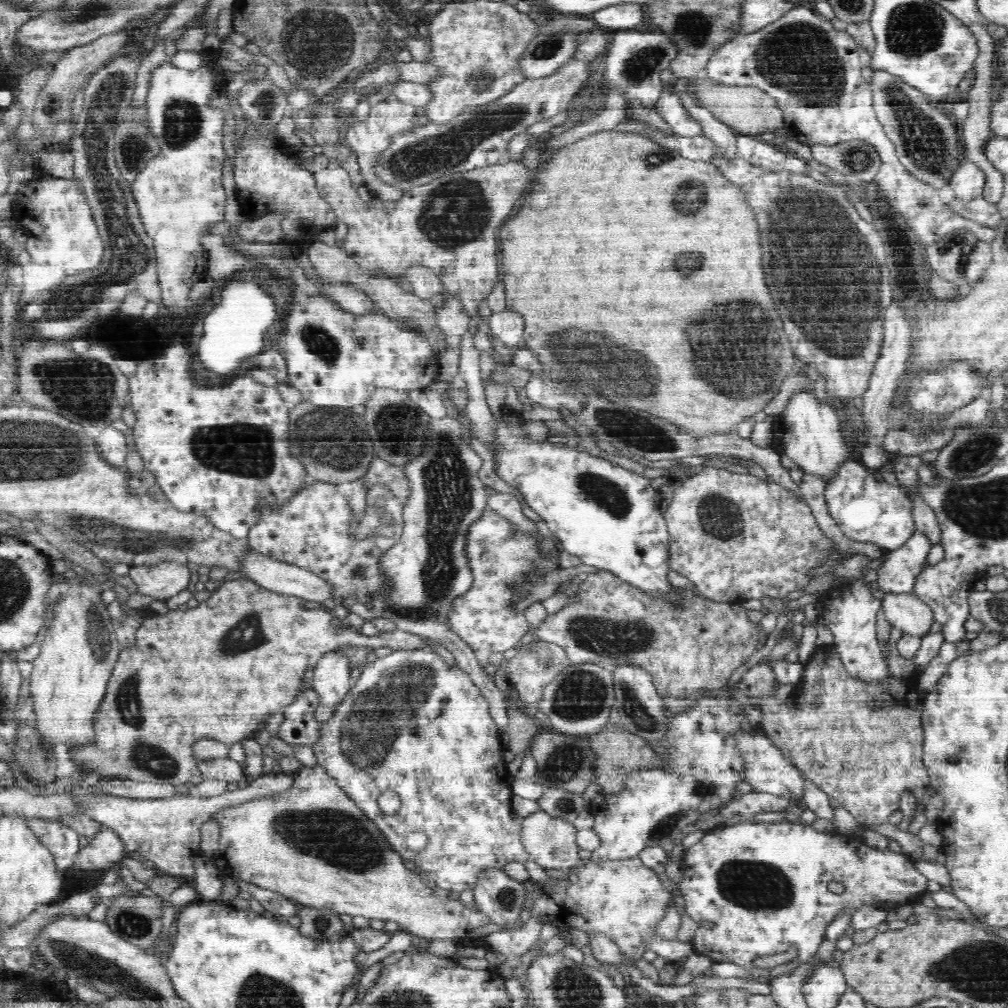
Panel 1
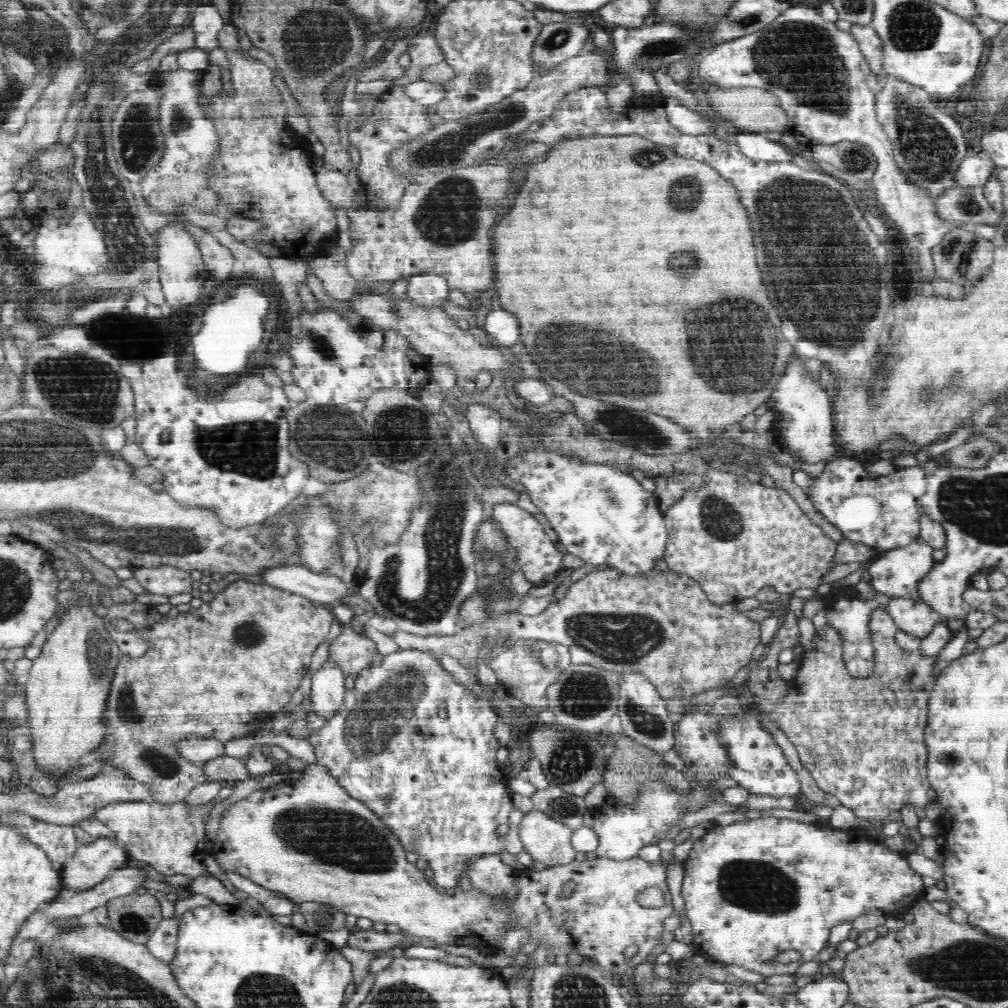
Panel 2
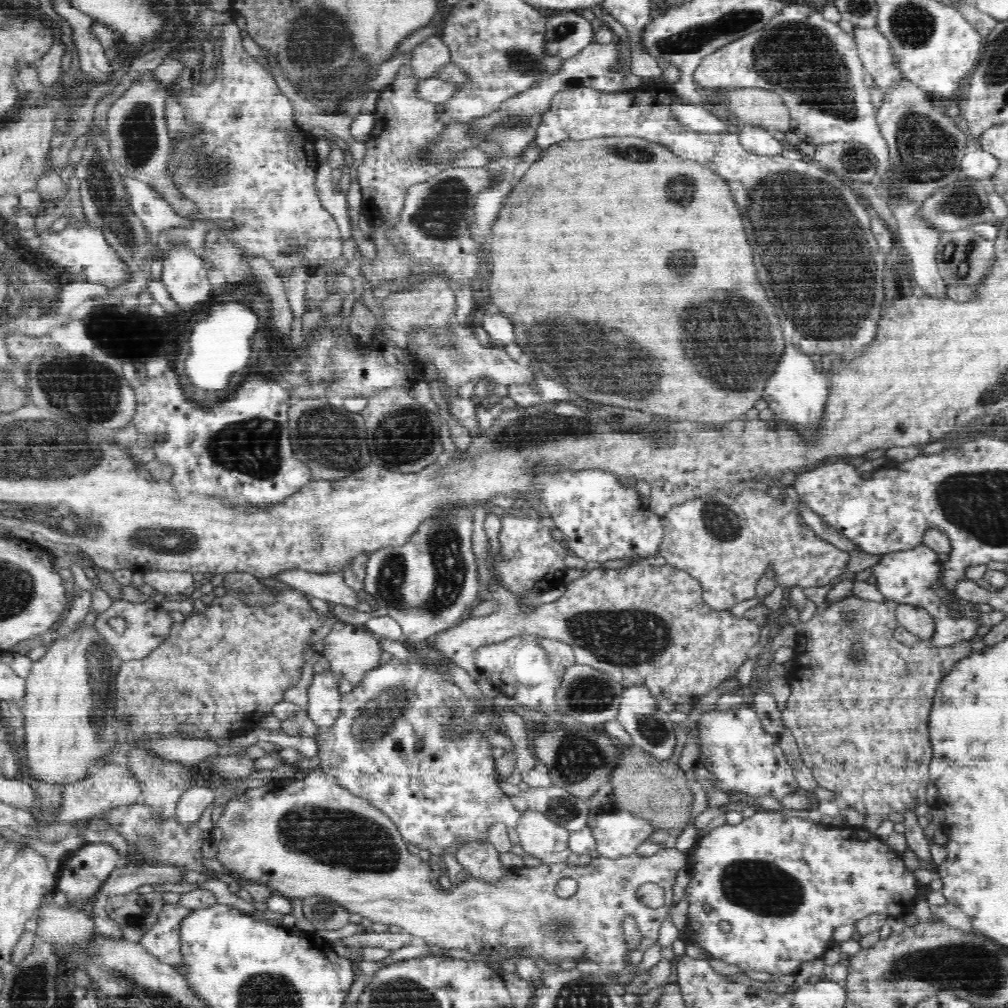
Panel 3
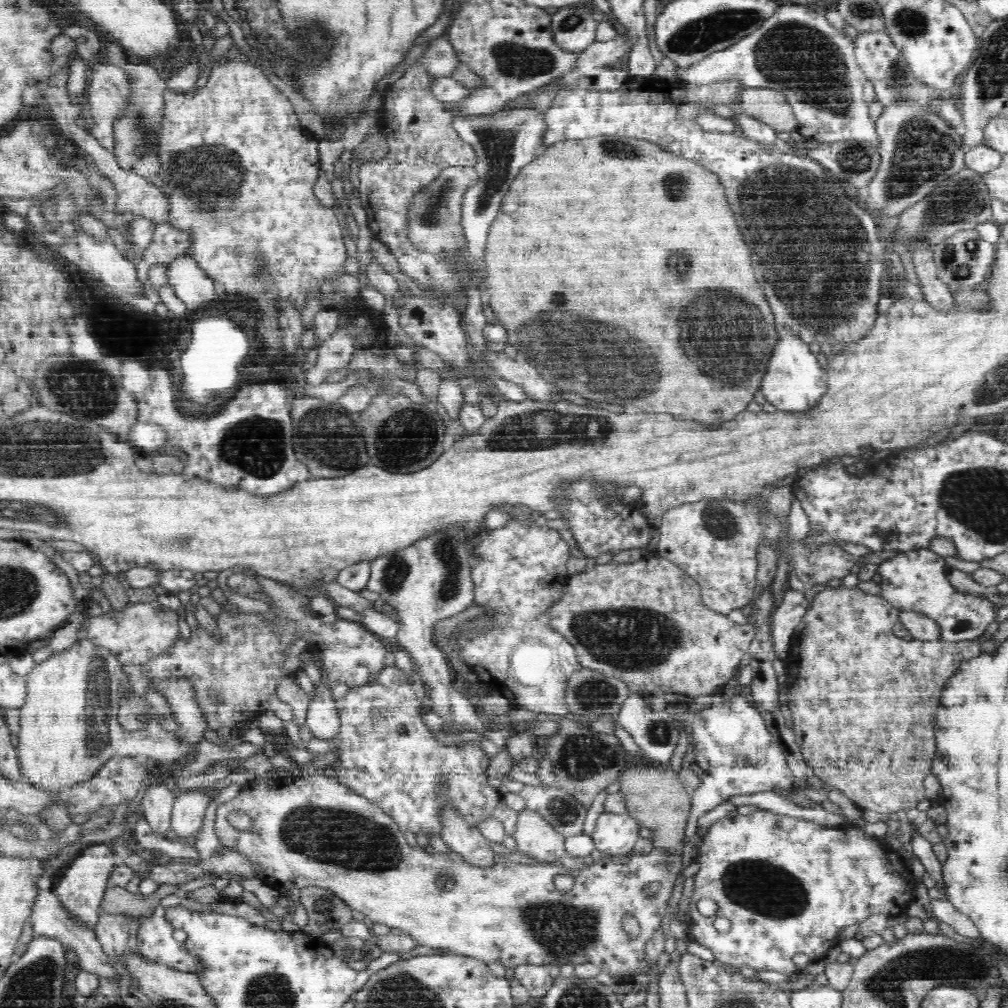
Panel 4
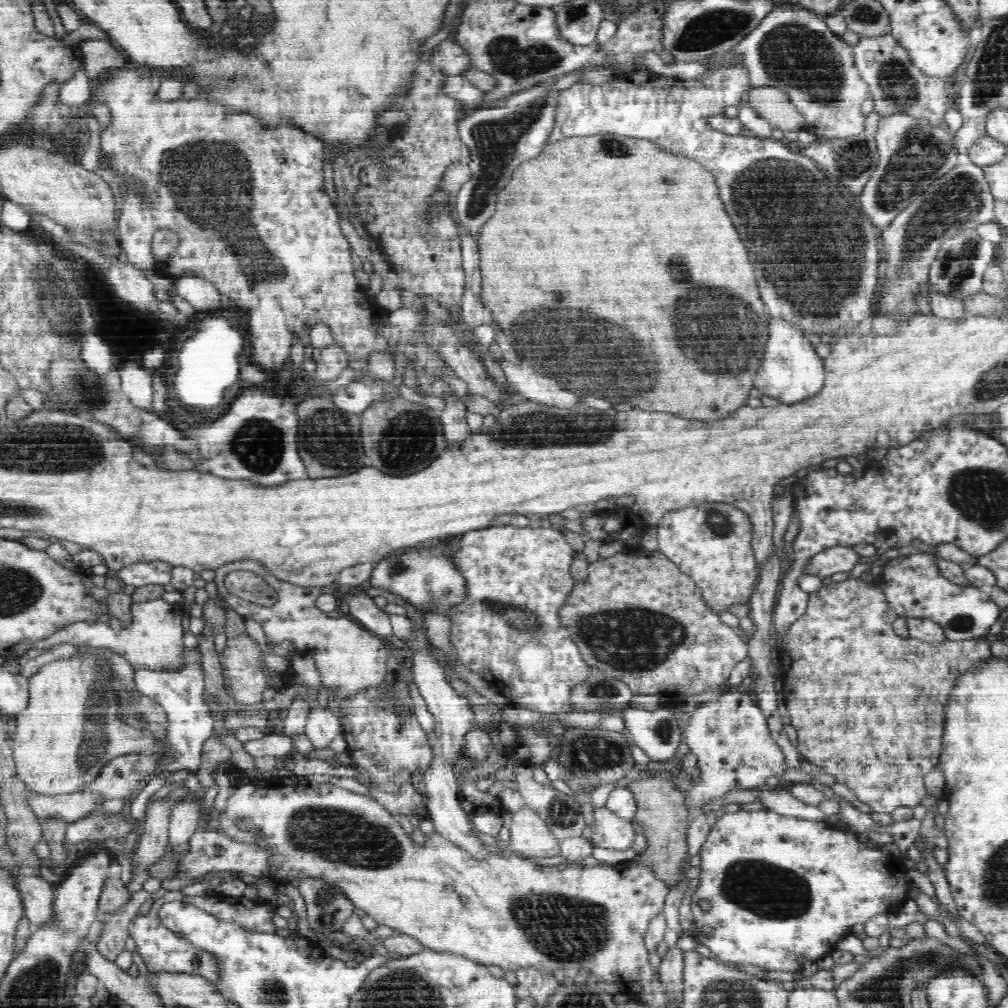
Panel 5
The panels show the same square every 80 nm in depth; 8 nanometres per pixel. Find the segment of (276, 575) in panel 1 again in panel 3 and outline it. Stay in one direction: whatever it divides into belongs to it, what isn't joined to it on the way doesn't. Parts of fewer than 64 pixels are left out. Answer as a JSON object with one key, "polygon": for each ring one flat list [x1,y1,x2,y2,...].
{"polygon":[[290,572,277,580,297,588,311,600,321,600,337,604,338,608,358,606,363,600,357,592,344,583,342,573,312,574]]}

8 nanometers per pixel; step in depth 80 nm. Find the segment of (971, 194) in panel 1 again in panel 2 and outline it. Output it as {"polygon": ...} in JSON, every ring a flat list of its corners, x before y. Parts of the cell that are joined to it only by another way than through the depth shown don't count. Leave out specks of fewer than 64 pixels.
{"polygon":[[974,149,962,159,955,174,955,182,962,186,985,185,995,172,997,164,984,151]]}

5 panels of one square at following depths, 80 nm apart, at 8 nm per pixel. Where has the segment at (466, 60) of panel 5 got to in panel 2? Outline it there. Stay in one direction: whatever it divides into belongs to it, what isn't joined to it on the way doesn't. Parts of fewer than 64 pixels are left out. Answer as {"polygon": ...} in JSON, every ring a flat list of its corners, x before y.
{"polygon":[[430,33,424,36,415,36,410,38,409,57,411,65,409,69,399,78,393,81,391,89,395,85,410,84,414,81,422,80,422,75,425,70,431,66,445,61,445,54,442,47,437,43,438,39]]}

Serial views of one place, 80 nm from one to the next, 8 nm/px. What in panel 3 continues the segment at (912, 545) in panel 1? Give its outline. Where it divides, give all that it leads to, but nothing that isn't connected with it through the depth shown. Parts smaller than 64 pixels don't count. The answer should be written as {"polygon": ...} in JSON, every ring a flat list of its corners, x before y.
{"polygon":[[922,545,907,551,883,555,881,561,872,568,872,580,886,601,894,606,912,606,924,610,937,622,937,634,928,643,946,646,958,641,970,641,983,625,982,613,990,611,990,608,983,604,960,598,952,588,945,585,946,563,940,561,938,553,930,547]]}

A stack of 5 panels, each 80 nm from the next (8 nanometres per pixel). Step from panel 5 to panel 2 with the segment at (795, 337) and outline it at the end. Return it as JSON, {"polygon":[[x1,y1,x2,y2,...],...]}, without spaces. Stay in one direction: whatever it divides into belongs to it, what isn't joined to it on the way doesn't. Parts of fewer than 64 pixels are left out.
{"polygon":[[797,355,788,360,784,374,778,378,766,403,775,416,773,428,786,438,785,442,792,450,798,450,797,453,802,454,802,459,806,459,807,463,830,462,836,453,832,439,830,396,822,388,820,380,811,377,805,361,806,358]]}

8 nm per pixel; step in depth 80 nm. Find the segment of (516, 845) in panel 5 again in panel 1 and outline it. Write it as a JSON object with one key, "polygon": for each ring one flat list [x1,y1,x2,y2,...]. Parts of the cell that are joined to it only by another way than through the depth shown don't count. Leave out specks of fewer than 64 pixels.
{"polygon":[[537,811,535,814,523,818,521,824,521,842,525,852,543,869,567,870,581,860,581,849,577,846,577,829,573,824,562,819,553,818,546,812]]}

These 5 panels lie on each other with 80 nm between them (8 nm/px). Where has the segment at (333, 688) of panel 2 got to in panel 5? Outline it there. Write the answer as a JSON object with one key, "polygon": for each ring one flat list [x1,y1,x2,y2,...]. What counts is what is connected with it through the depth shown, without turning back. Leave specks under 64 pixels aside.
{"polygon":[[313,705,307,718,304,733,316,750,328,748,343,728,336,716,326,706]]}

